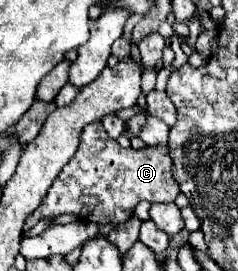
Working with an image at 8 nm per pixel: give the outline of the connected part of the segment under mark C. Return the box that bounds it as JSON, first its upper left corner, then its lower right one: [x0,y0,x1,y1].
[24,122,180,230]

